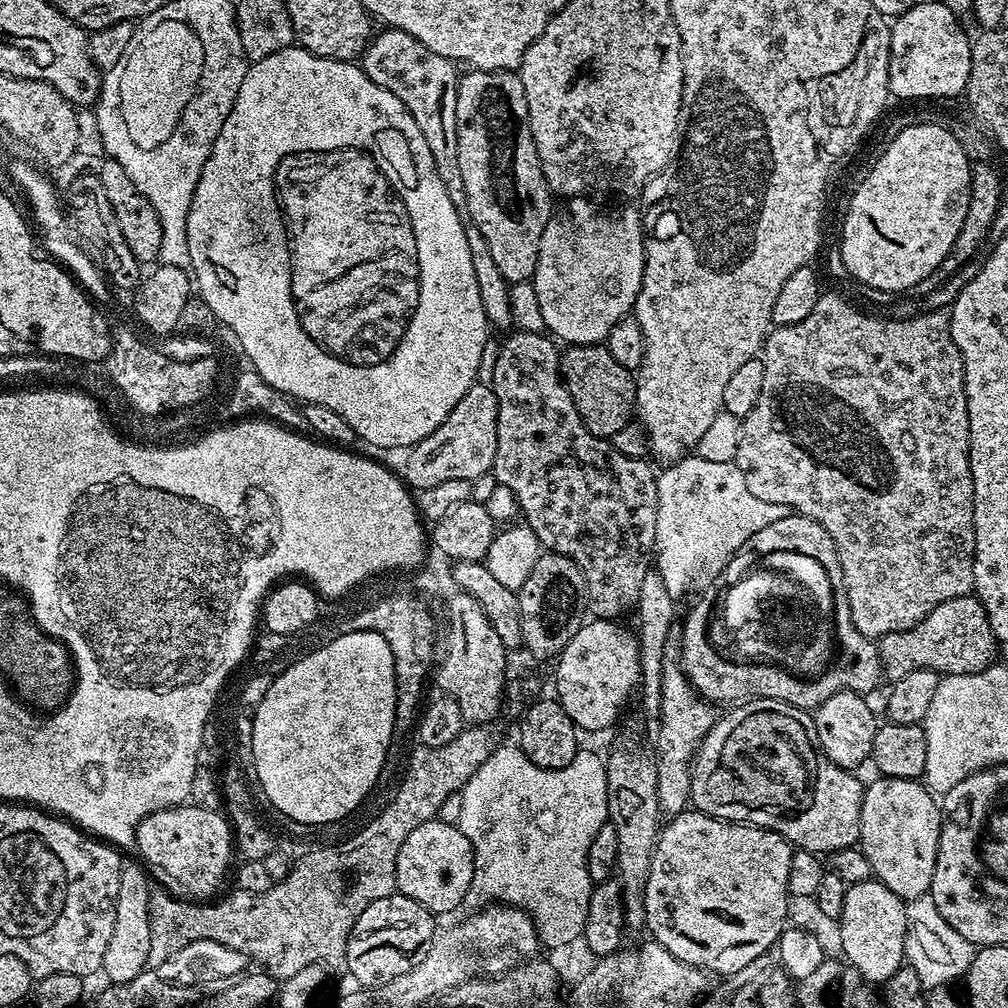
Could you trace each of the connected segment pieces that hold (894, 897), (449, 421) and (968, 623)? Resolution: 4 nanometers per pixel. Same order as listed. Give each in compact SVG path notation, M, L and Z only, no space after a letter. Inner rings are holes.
M870 878L861 884L853 884L846 894L846 906L842 910L838 927L840 927L840 948L844 951L843 959L851 967L854 967L863 974L869 982L883 982L894 974L905 963L904 939L908 933L908 919L904 913L906 904L898 894L894 894L879 880Z
M474 383L470 386L470 390L466 390L466 394L462 394L458 406L454 406L454 410L450 410L448 417L434 431L407 449L408 461L404 464L404 472L402 471L403 483L409 489L419 490L430 486L438 486L441 482L450 482L457 478L473 482L479 481L479 476L485 475L487 477L491 473L497 446L498 398L492 387L487 383Z
M972 594L950 598L934 606L934 610L913 628L879 637L878 651L883 675L887 679L889 676L892 682L906 678L906 674L914 670L927 668L945 676L974 674L991 668L998 656L986 610Z

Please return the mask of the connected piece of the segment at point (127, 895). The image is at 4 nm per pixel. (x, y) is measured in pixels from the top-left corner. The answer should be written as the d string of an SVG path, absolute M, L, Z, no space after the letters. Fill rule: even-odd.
M125 859L120 866L120 877L118 878L118 902L116 903L116 913L114 914L114 934L110 934L110 946L106 946L106 954L104 955L103 975L108 975L107 978L111 983L121 984L122 982L130 982L130 978L134 978L140 972L145 971L149 967L148 955L150 954L150 914L148 913L148 894L150 891L150 883L144 877L144 872L135 864L134 861Z

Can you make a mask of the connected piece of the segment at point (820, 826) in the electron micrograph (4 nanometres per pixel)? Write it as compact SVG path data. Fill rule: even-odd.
M749 700L725 712L728 713L717 719L696 752L692 766L691 807L734 824L771 828L796 850L831 854L853 847L860 838L866 784L856 777L855 771L830 762L820 749L813 713L777 700Z

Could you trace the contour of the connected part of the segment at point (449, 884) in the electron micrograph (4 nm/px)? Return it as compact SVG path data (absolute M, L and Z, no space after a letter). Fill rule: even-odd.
M444 818L422 822L422 826L410 830L406 842L402 842L402 850L398 850L396 892L414 898L414 902L426 906L434 914L452 912L463 905L475 869L470 838L462 834L459 826L447 824Z

